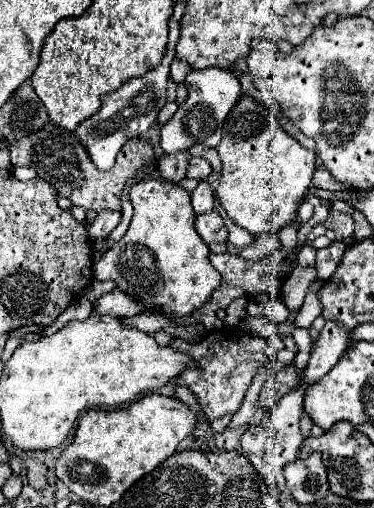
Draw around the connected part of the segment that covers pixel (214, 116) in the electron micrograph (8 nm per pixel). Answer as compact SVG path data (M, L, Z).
M208 68L208 70L192 70L186 76L188 84L188 98L176 114L162 126L160 146L166 154L188 150L194 144L204 144L210 148L216 148L222 138L222 124L228 116L228 112L234 108L234 104L240 100L240 82L238 78L222 68Z

